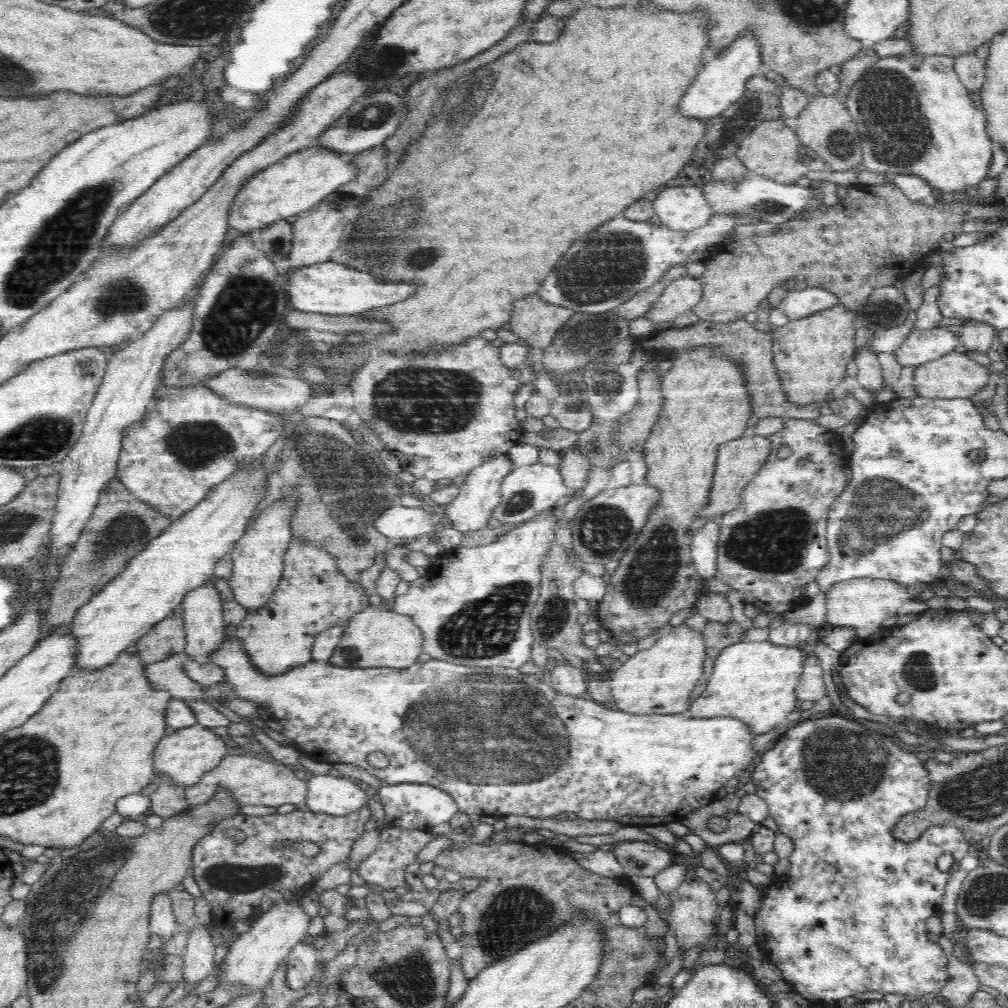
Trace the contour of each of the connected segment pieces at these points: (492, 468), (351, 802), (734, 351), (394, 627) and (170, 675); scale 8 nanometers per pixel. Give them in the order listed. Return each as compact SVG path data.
M507 453L495 454L492 458L486 460L484 464L474 468L467 475L465 482L459 487L458 496L445 507L444 514L452 521L453 528L459 530L462 534L466 534L490 526L488 520L491 518L492 511L501 501L500 485L502 480L505 480L514 468Z
M314 775L306 784L308 792L305 802L311 812L328 814L329 816L347 816L369 805L369 791L360 789L357 781L348 776Z
M744 318L732 320L730 323L714 323L702 320L686 328L672 328L668 330L655 330L646 336L634 338L636 344L648 351L652 360L659 360L668 364L669 357L680 357L699 347L712 347L720 357L734 359L740 365L740 373L744 377L748 399L752 403L752 414L759 419L778 417L783 419L814 420L820 417L819 404L794 405L787 400L781 379L773 360L772 333L760 332Z
M368 605L348 620L341 640L327 662L340 668L408 668L416 664L422 646L422 631L410 617L394 612L390 605Z
M172 653L164 660L148 663L144 666L144 676L156 690L168 691L173 698L186 700L204 700L216 702L217 699L208 695L207 687L190 679L184 669L185 654Z

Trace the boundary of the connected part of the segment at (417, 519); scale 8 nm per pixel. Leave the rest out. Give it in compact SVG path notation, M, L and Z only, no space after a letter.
M398 502L384 509L375 520L378 532L390 538L410 540L416 536L426 537L426 533L434 533L440 516L425 506L424 508L404 507Z

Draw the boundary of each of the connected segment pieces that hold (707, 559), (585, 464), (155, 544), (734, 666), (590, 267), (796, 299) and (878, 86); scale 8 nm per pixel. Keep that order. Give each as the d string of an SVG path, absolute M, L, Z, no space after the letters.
M715 521L703 525L692 536L691 557L697 573L704 580L708 580L716 574L719 536L720 524Z
M574 446L560 452L560 457L560 473L566 486L579 493L588 482L592 463L587 459L587 456L581 454Z
M262 464L256 470L240 470L228 480L215 484L204 500L196 504L191 511L185 512L178 520L173 521L154 540L146 544L144 550L140 551L114 580L105 585L101 591L92 594L90 600L78 608L75 618L69 624L70 633L74 634L78 643L75 672L82 669L95 671L112 664L122 651L135 644L153 625L173 615L174 610L182 606L188 591L209 582L213 577L216 562L224 554L229 554L236 542L244 536L248 520L254 516L254 510L264 498L262 494L268 476L270 474Z
M740 641L724 648L714 661L714 670L702 694L688 707L690 717L734 716L746 722L752 733L759 735L781 727L782 722L799 703L795 695L796 684L802 674L807 653L805 647L785 647L771 641Z
M715 213L712 218L700 228L692 232L676 232L662 224L656 226L648 222L634 222L624 218L614 218L606 222L602 228L594 230L588 236L582 236L572 244L572 248L564 254L564 258L556 264L556 268L546 276L542 286L537 290L537 295L548 304L555 304L562 308L570 308L575 313L585 312L586 314L598 314L607 310L614 310L616 306L624 304L624 301L634 298L636 294L645 288L650 288L659 282L666 274L666 271L675 264L686 262L687 258L695 252L708 251L717 243L733 237L733 230L736 226L744 224L760 224L762 219L732 213Z
M792 287L777 308L782 310L790 321L795 321L832 308L838 303L838 297L822 287L806 287L799 291Z
M888 56L879 58L852 84L845 104L859 133L866 170L887 176L919 176L945 200L962 197L964 190L976 188L986 179L995 147L986 131L986 115L974 107L952 64L954 58L944 56Z

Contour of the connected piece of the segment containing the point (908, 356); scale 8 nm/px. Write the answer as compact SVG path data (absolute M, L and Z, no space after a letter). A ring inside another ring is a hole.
M946 328L932 330L916 329L893 351L896 362L903 368L919 365L937 360L953 352L961 345L961 337L957 338Z

